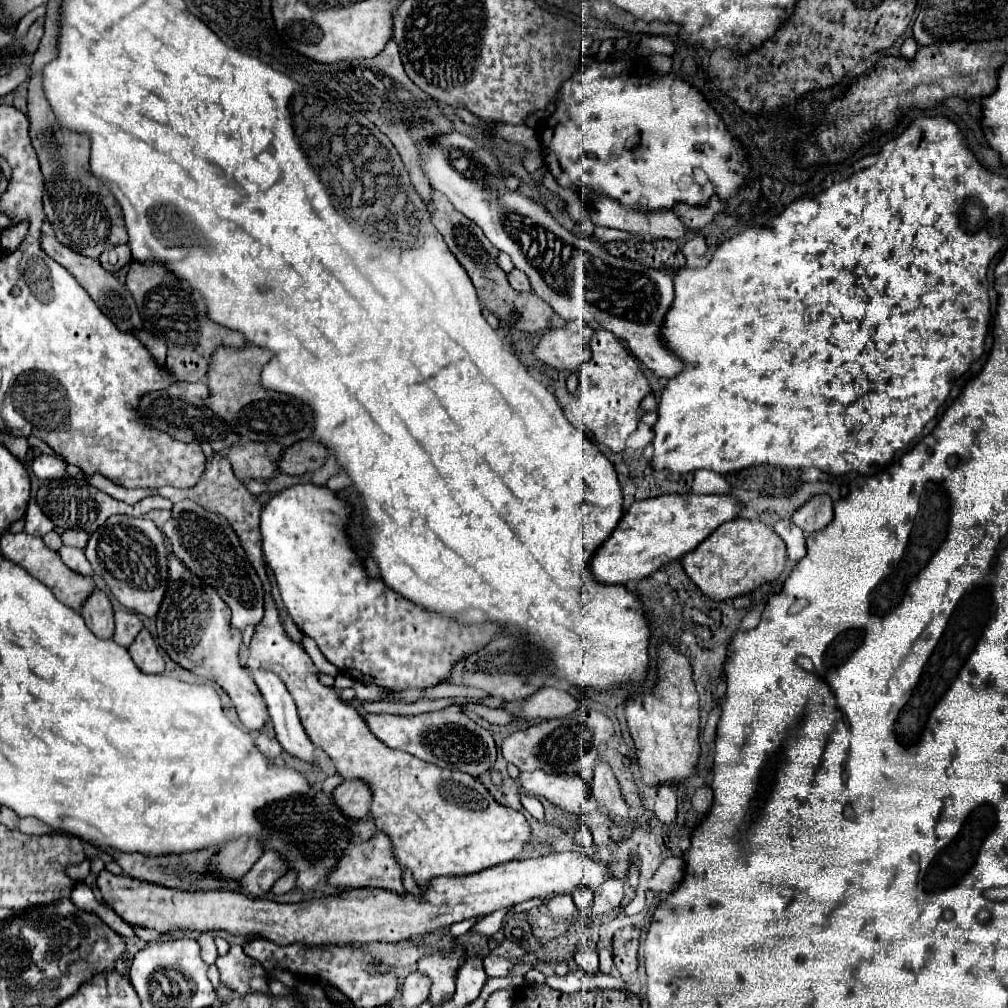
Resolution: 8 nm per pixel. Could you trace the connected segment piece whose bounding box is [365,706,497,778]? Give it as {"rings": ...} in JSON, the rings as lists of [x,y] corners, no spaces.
{"rings":[[[449,706],[437,712],[425,712],[419,716],[393,716],[393,714],[367,714],[365,722],[369,730],[387,746],[409,752],[425,762],[441,768],[453,768],[479,778],[487,772],[497,756],[497,746],[491,734],[467,718],[459,706]]]}

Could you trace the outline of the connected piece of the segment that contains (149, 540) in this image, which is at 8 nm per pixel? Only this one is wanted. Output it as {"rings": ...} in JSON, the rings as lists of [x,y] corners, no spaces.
{"rings":[[[111,516],[99,530],[91,534],[85,548],[97,576],[111,588],[113,596],[129,610],[143,616],[155,616],[167,590],[167,546],[163,532],[145,518]]]}

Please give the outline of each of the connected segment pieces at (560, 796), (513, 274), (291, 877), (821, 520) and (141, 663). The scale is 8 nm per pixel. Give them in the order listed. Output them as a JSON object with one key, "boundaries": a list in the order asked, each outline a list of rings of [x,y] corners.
{"boundaries":[[[[543,770],[521,772],[519,786],[529,794],[539,794],[555,806],[563,806],[563,812],[581,818],[595,808],[591,786],[579,774],[547,774]]],[[[511,270],[509,274],[507,274],[507,278],[509,278],[509,284],[515,288],[515,290],[519,290],[519,292],[531,292],[531,284],[529,284],[529,278],[521,272],[521,270]]],[[[289,870],[283,878],[279,878],[279,880],[275,882],[275,886],[273,886],[271,892],[273,892],[273,894],[285,894],[285,892],[289,892],[289,890],[295,886],[295,880],[297,880],[297,878],[295,878],[295,872]]],[[[815,494],[807,500],[807,504],[799,506],[791,520],[805,532],[817,532],[825,528],[833,520],[833,502],[827,494]]],[[[143,628],[137,634],[137,640],[129,646],[129,654],[133,662],[137,664],[137,668],[145,674],[161,674],[165,670],[165,660],[159,654],[155,640],[151,638],[147,628]]]]}

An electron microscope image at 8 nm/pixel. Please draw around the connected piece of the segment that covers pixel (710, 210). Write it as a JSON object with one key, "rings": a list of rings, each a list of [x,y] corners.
{"rings":[[[713,196],[709,200],[709,204],[705,206],[689,206],[689,204],[677,204],[675,214],[677,218],[687,226],[687,228],[703,228],[707,224],[713,222],[713,218],[717,214],[721,214],[727,208],[727,204],[723,200],[719,200],[717,196]]]}

